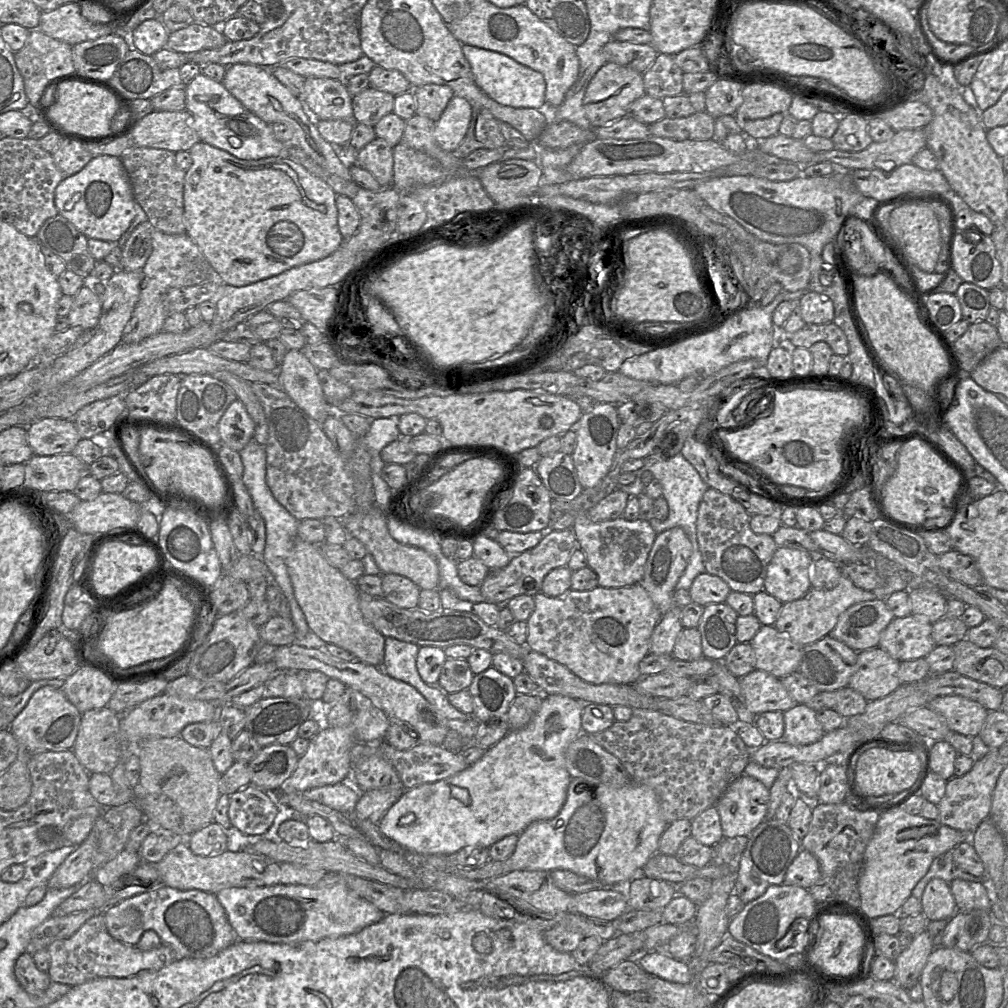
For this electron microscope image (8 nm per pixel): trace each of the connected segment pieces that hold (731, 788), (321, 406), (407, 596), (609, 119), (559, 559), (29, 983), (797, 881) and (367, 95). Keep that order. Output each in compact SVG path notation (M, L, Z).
M742 774L732 781L715 804L724 838L748 836L768 813L770 789Z
M287 350L279 367L279 386L320 425L333 412L318 380L317 369L300 350Z
M381 574L383 598L405 609L418 607L420 588L407 577L397 574Z
M607 62L591 79L583 98L583 107L591 127L597 129L625 117L631 104L643 95L645 95L643 73Z
M572 528L561 531L548 529L535 547L513 556L505 567L491 570L479 586L481 594L486 602L497 605L505 605L518 595L534 596L541 592L543 579L552 569L567 566L571 554L577 547Z
M28 951L17 958L14 973L24 991L32 996L42 996L52 981L47 972L37 968L32 953Z
M802 848L788 867L783 884L811 889L820 881L821 869L818 859Z
M368 87L352 97L353 122L375 126L381 118L393 112L395 96Z

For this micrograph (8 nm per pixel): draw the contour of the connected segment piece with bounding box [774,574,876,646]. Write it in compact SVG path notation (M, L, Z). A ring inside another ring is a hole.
M842 574L839 583L832 589L811 588L803 597L783 603L774 626L782 634L787 634L794 642L804 646L828 636L837 624L839 616L850 606L874 599L876 596L873 591L857 587Z

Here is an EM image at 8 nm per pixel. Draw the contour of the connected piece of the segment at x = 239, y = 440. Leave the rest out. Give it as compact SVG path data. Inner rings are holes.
M235 399L220 418L218 432L220 444L237 452L253 439L254 423L239 399Z

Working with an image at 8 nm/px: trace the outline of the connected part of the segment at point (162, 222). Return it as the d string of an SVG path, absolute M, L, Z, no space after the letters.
M134 147L121 156L133 191L133 197L154 229L168 235L186 233L183 213L183 187L185 172L175 162L175 153L146 147Z

